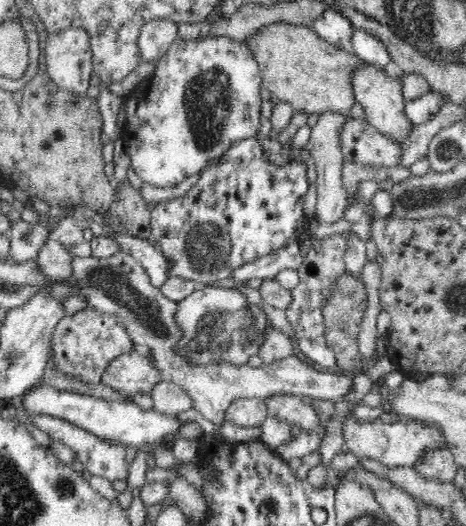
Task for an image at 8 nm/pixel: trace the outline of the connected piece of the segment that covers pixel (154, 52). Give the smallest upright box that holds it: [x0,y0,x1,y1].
[137,17,177,61]

